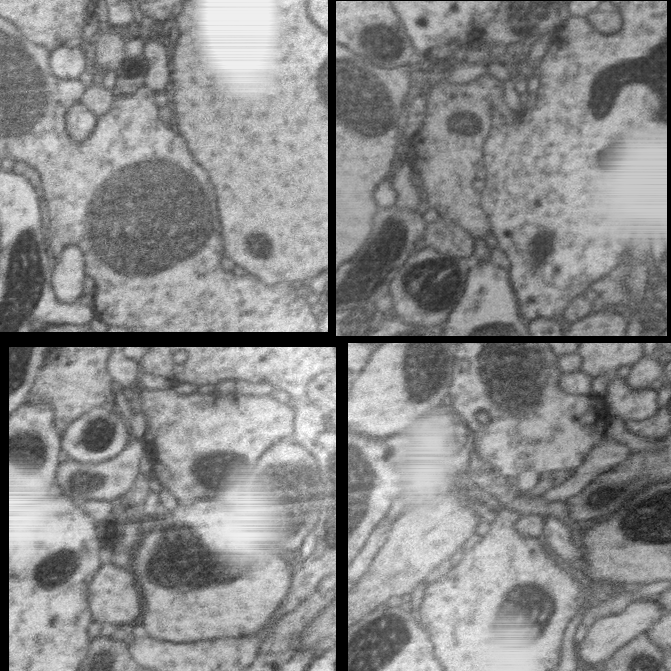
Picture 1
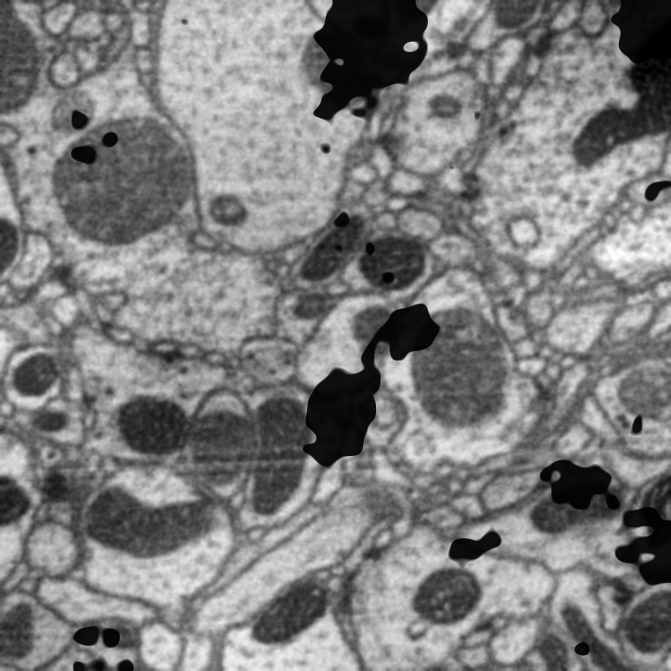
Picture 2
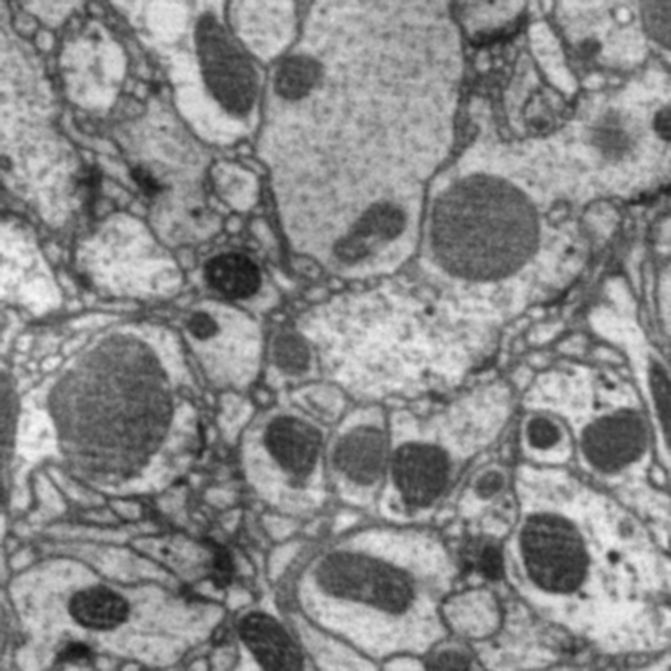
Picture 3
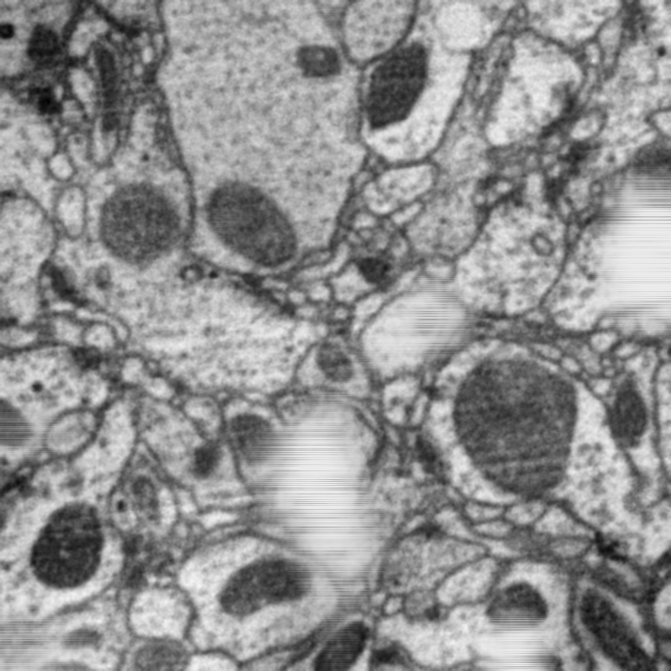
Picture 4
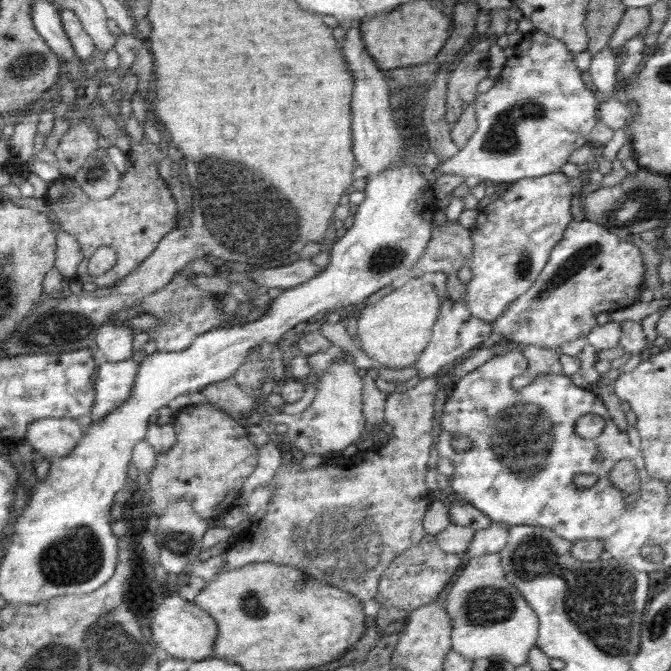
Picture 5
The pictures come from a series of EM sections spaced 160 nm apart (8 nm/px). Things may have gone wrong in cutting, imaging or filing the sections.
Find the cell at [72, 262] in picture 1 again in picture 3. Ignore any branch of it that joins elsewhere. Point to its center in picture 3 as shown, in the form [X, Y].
[541, 334]

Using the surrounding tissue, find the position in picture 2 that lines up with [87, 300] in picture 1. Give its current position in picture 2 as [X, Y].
[57, 258]

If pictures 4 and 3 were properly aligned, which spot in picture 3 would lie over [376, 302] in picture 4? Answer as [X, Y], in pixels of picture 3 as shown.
[250, 303]

